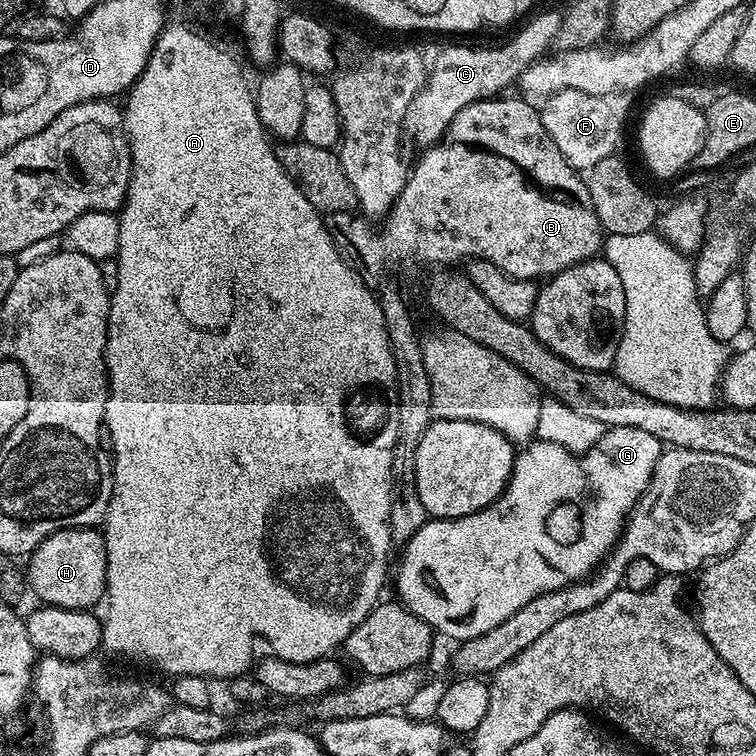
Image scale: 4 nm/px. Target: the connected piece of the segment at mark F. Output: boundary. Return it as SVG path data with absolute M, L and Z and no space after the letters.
M558 90L543 101L540 108L542 126L546 126L546 134L550 134L554 146L562 150L562 158L566 158L570 167L577 170L593 168L602 162L602 158L617 151L620 120L608 104L611 103L605 97L582 94L582 90Z

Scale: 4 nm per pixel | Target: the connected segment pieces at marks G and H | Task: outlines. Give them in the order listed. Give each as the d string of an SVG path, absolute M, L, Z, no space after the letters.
M630 426L605 430L596 444L579 454L533 439L516 452L508 482L490 506L455 518L429 518L403 545L400 565L394 568L399 603L429 624L433 633L459 642L502 626L510 614L518 614L526 602L542 594L588 579L619 540L632 507L648 488L661 451L654 434Z
M63 528L47 538L37 546L27 557L26 579L27 587L32 592L36 591L36 596L41 605L53 604L59 608L69 608L70 610L95 609L96 603L105 599L108 591L108 579L106 570L106 542L104 541L103 531L96 528Z

